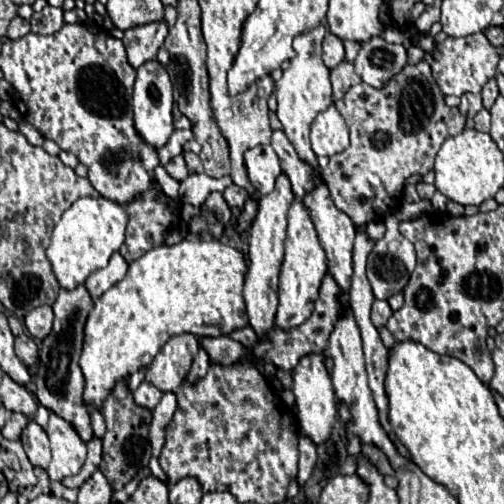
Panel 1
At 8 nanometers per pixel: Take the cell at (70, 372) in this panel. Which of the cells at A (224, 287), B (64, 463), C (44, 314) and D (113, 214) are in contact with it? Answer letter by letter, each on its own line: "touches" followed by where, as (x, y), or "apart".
A: touches (80, 356)
B: touches (70, 425)
C: touches (51, 325)
D: touches (73, 287)

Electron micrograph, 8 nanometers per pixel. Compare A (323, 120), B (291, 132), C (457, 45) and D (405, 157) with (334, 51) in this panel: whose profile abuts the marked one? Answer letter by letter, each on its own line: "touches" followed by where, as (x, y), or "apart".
A: apart
B: touches (321, 52)
C: apart
D: apart

